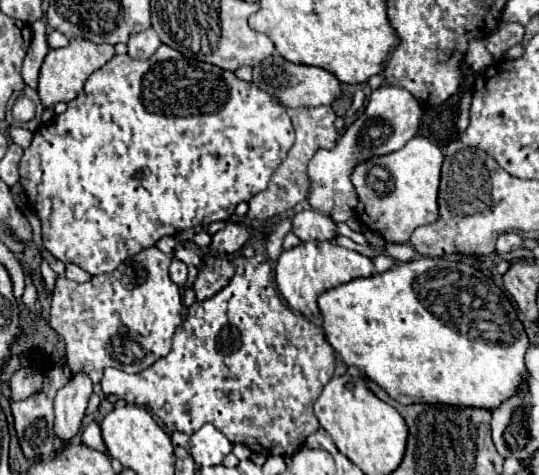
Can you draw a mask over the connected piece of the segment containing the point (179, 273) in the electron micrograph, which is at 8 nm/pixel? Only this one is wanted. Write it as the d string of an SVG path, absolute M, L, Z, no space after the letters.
M173 260L171 266L169 266L169 276L177 286L185 286L185 282L187 282L187 264L183 264L179 260Z

